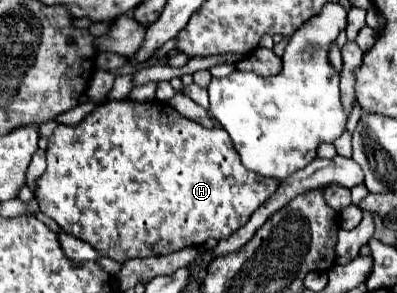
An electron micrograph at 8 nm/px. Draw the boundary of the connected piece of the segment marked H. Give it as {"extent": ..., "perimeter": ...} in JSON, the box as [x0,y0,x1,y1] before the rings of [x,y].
{"extent":[35,101,279,263],"perimeter":[[[107,101],[99,105],[89,117],[85,117],[79,125],[59,125],[55,133],[49,139],[47,145],[47,169],[37,181],[37,191],[35,197],[39,199],[41,211],[55,219],[57,225],[65,231],[71,233],[73,237],[93,245],[107,257],[123,263],[133,257],[153,257],[153,255],[167,255],[173,251],[179,251],[183,247],[201,247],[207,239],[227,239],[231,233],[235,233],[239,227],[243,227],[253,211],[269,199],[279,187],[277,179],[269,179],[263,175],[257,175],[253,171],[247,171],[239,159],[239,153],[235,151],[227,131],[223,127],[213,127],[205,129],[199,123],[191,123],[183,115],[179,115],[173,107],[159,103],[159,101],[147,101],[147,103],[131,103],[131,101]]]}

